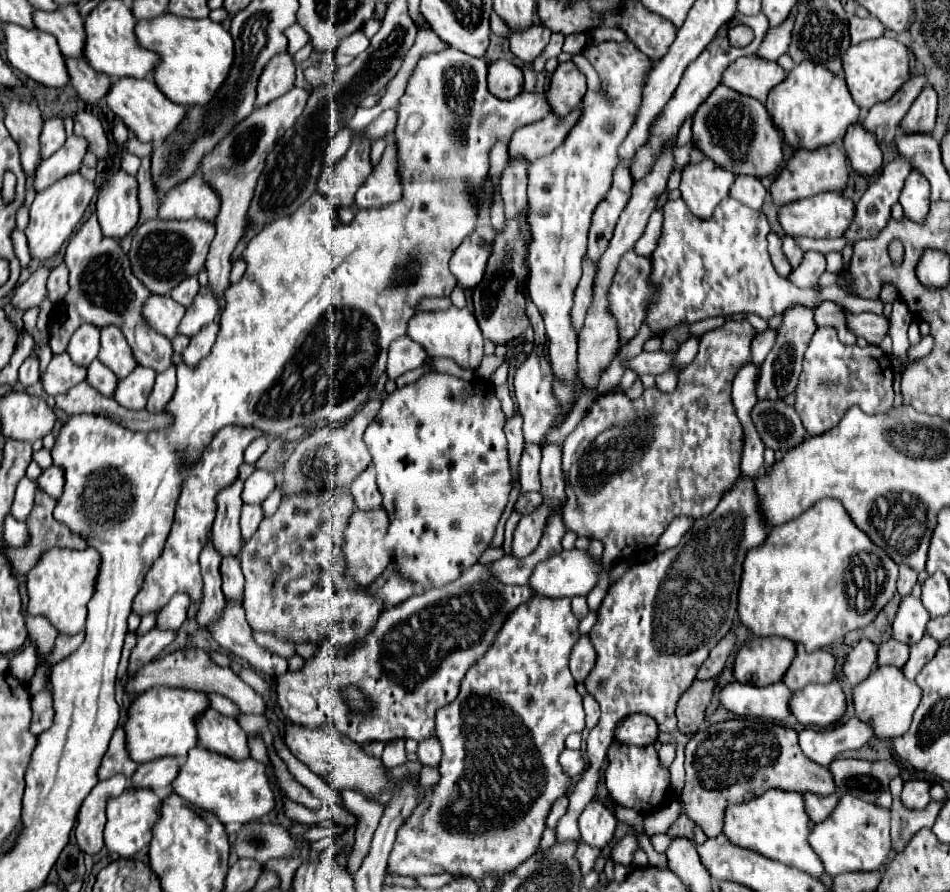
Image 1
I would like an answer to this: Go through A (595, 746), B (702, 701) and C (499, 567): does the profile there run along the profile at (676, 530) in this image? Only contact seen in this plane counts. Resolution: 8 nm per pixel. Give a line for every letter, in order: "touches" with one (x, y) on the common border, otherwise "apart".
A: touches (679, 540)
B: apart
C: apart

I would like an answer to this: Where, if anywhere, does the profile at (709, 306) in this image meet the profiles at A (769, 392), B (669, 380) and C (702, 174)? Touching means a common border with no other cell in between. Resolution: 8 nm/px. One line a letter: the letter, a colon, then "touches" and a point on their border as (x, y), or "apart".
A: touches (798, 304)
B: apart
C: touches (697, 215)

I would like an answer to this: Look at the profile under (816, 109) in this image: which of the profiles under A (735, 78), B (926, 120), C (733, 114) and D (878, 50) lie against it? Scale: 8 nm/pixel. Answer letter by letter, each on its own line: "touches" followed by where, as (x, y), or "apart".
A: touches (775, 86)
B: apart
C: touches (773, 122)
D: touches (851, 94)

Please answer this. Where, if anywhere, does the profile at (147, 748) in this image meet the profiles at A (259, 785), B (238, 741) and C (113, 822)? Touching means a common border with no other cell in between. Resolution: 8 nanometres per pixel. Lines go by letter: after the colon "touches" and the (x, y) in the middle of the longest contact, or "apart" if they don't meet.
A: touches (189, 750)
B: touches (196, 725)
C: apart

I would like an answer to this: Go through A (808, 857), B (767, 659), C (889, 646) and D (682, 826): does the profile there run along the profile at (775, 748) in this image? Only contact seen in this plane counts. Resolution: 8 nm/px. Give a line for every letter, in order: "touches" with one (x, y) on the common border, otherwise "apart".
A: touches (753, 798)
B: apart
C: apart
D: touches (691, 821)

